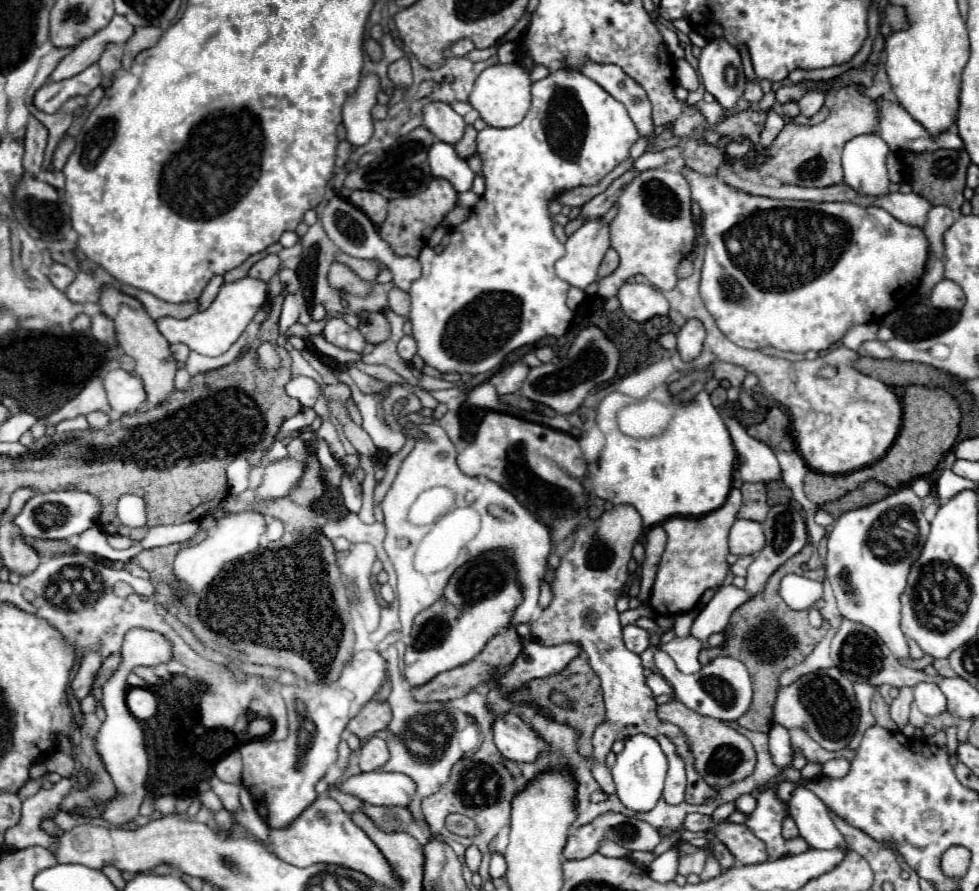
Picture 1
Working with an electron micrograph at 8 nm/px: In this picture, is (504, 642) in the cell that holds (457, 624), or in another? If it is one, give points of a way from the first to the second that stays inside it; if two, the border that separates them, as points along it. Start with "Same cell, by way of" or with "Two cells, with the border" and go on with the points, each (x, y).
Two cells, with the border (437, 675), (443, 673), (443, 671), (459, 667), (459, 665), (470, 663), (483, 651), (485, 645), (495, 635), (512, 626)

